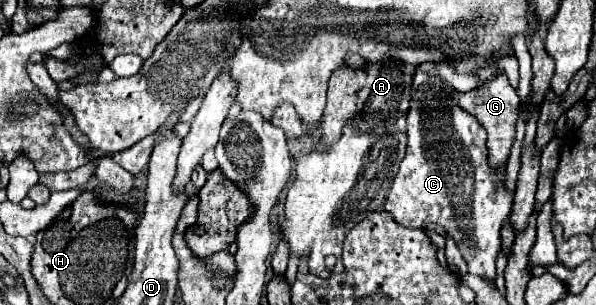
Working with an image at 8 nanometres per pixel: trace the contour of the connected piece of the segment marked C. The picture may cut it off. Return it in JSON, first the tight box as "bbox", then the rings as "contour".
{"bbox":[385,76,513,282],"contour":[[[439,76],[429,78],[429,88],[415,90],[411,96],[411,108],[407,112],[407,154],[393,180],[391,192],[385,200],[385,210],[403,226],[421,228],[423,224],[439,224],[455,240],[461,256],[469,266],[469,274],[487,282],[495,282],[495,260],[501,250],[499,230],[511,212],[513,194],[505,190],[505,174],[495,174],[487,166],[487,134],[475,122],[475,116],[467,114],[451,102],[451,94],[441,90]]]}

